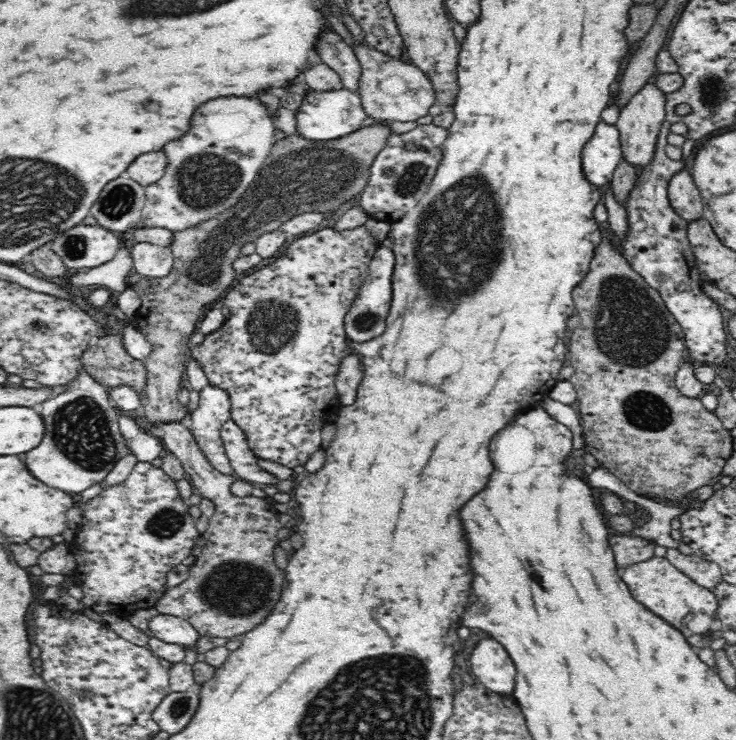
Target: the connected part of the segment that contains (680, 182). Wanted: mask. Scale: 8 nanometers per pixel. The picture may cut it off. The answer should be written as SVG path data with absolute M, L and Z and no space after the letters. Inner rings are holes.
M682 169L669 180L668 199L674 212L687 223L702 218L702 200L692 176Z

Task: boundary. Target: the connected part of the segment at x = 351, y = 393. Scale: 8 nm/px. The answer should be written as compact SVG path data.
M350 353L342 358L339 364L339 371L335 376L335 387L342 406L354 404L356 391L364 376L361 367L361 357L356 353Z

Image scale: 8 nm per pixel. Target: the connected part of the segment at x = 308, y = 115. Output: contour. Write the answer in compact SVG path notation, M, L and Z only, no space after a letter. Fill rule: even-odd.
M348 88L320 92L309 90L296 111L296 132L308 140L332 140L356 132L367 117L360 97Z

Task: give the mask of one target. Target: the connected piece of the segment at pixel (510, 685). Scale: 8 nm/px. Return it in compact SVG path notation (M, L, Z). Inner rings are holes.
M481 639L470 654L473 677L499 696L513 694L517 670L508 651L496 639Z

